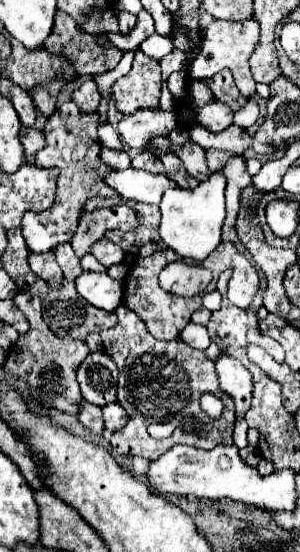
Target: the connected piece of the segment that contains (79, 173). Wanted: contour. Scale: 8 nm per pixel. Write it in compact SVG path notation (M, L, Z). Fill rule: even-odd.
M66 101L44 127L46 145L36 153L36 165L42 169L58 167L58 189L56 199L48 211L42 213L26 212L22 219L22 235L26 245L34 253L46 253L54 245L66 243L72 239L78 223L80 223L80 207L86 199L92 197L118 197L118 193L104 181L106 175L114 173L110 165L100 159L100 139L96 135L98 113L80 113L74 101Z

